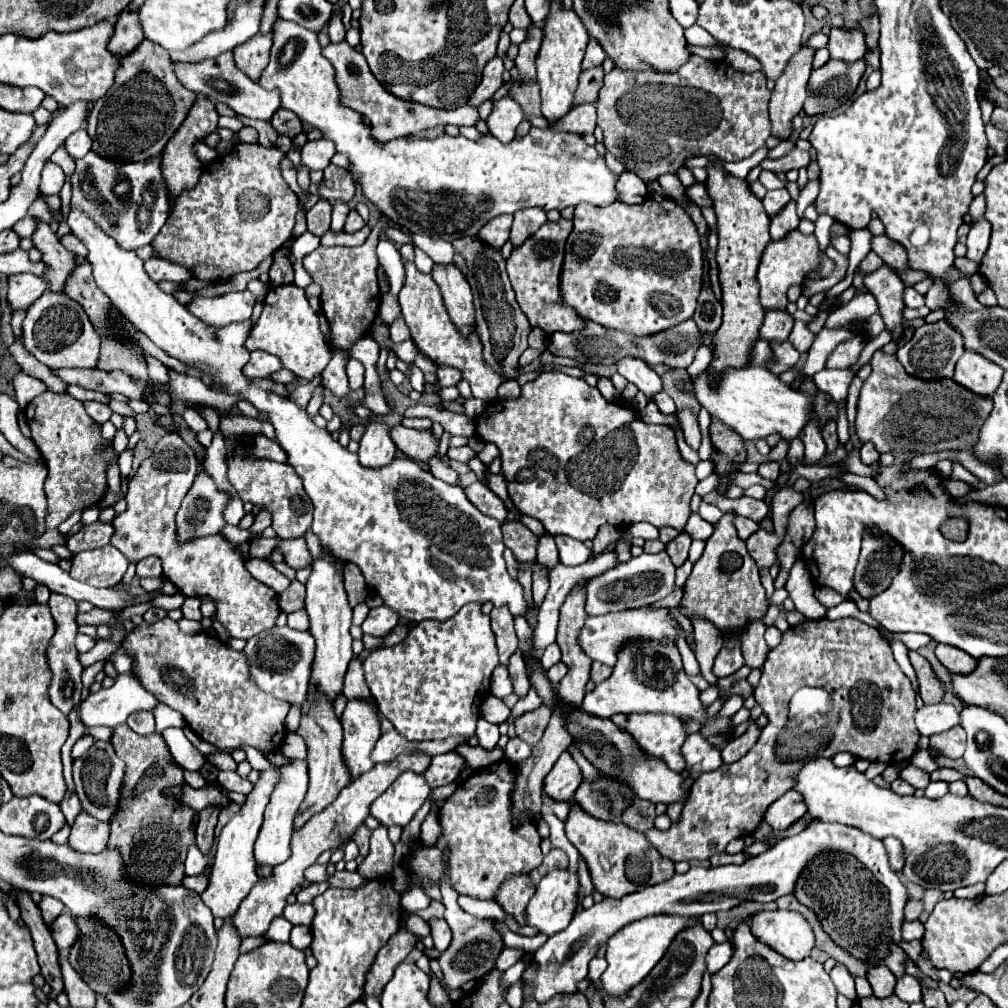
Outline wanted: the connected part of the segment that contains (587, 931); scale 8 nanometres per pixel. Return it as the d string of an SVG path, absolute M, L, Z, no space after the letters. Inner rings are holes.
M814 819L806 831L800 835L794 835L790 839L780 841L772 849L768 849L762 855L748 857L742 865L720 865L720 867L692 867L688 873L680 875L676 873L672 879L658 883L654 887L640 889L636 893L630 893L622 899L604 899L590 909L582 909L574 915L572 923L548 937L548 941L534 953L530 953L530 963L526 963L526 969L520 977L524 983L524 1001L538 1001L546 1003L554 995L566 993L572 995L578 991L578 983L588 975L588 963L592 957L596 957L596 951L600 945L604 945L616 931L620 931L624 925L658 913L674 913L684 917L702 917L704 913L718 913L718 911L730 911L738 907L742 901L758 901L758 903L770 903L776 901L782 895L792 893L794 883L798 875L804 871L804 867L814 859L814 855L820 855L822 851L834 851L842 849L846 853L852 853L862 861L876 879L888 889L892 899L892 913L890 923L894 931L894 943L902 943L902 923L904 923L904 905L906 905L906 885L890 869L886 847L880 839L840 823L826 823L820 819Z

